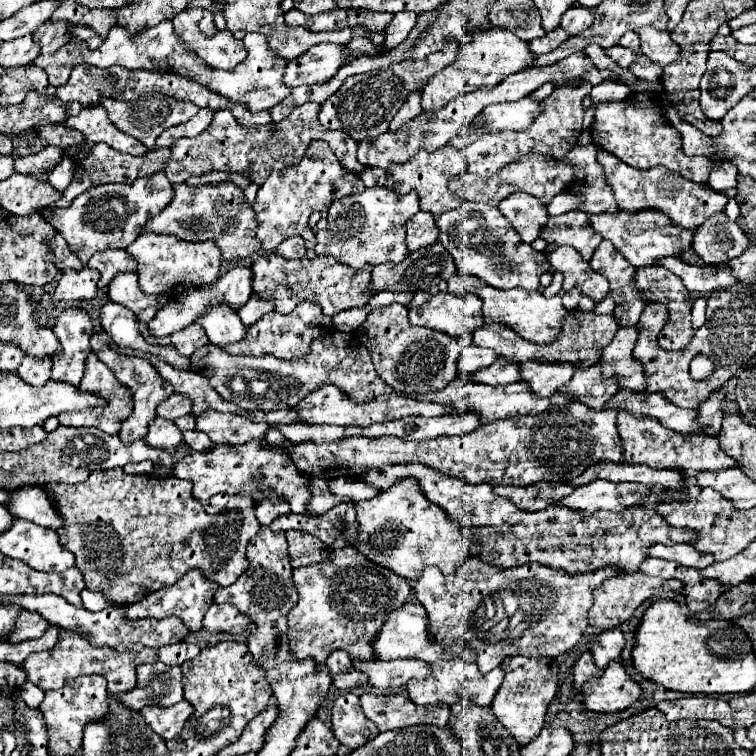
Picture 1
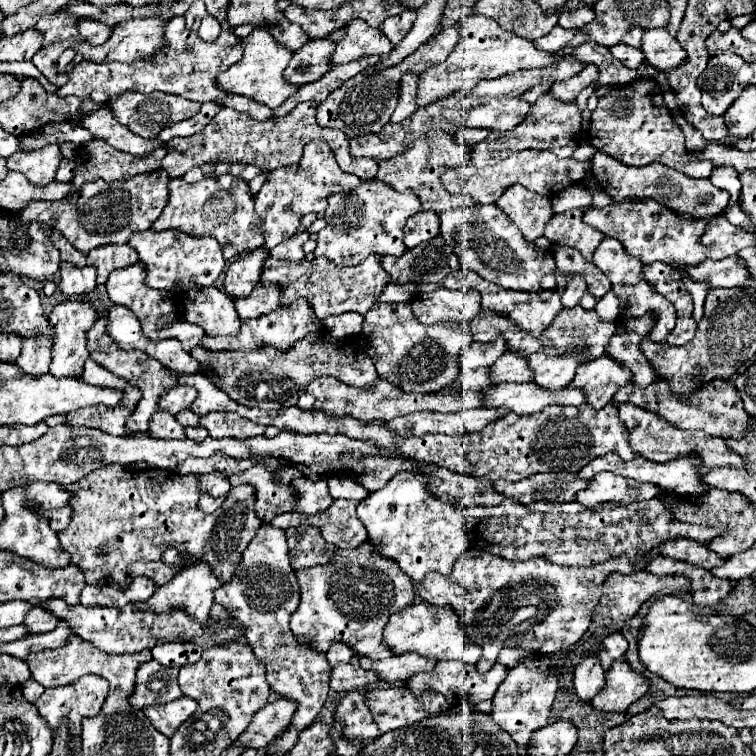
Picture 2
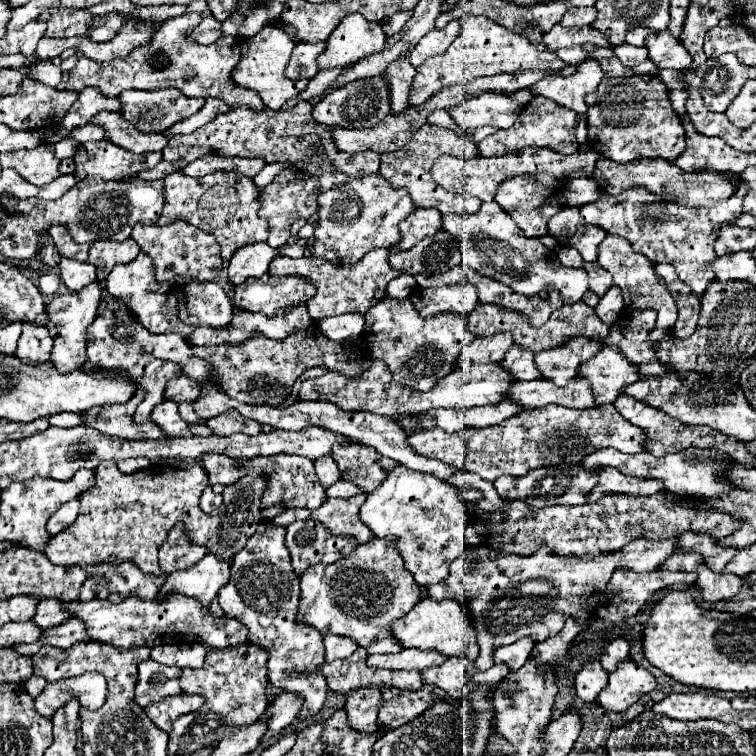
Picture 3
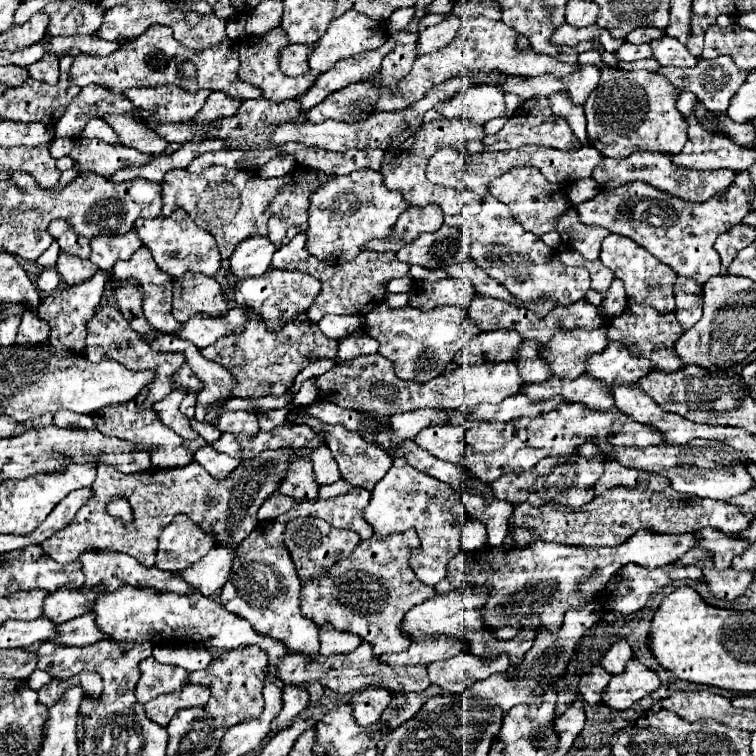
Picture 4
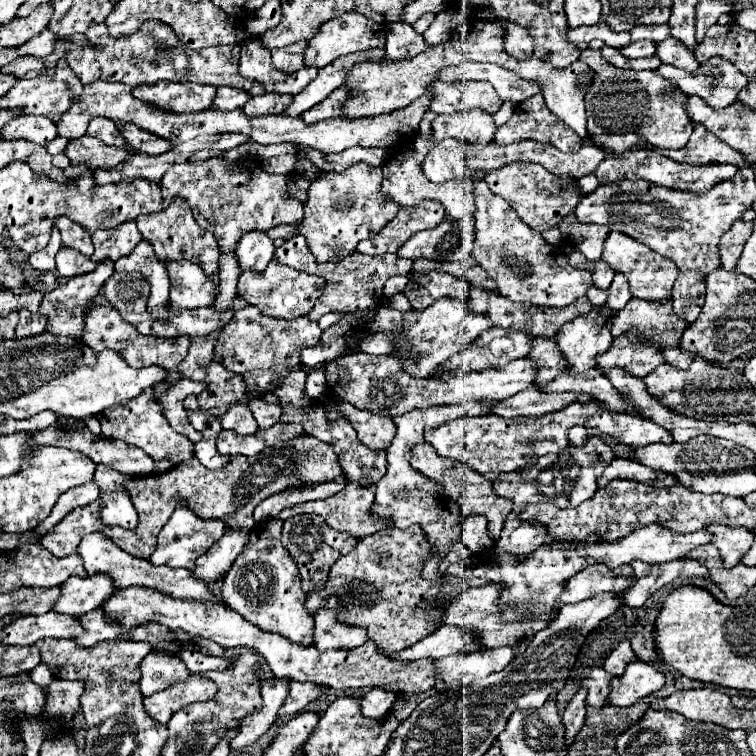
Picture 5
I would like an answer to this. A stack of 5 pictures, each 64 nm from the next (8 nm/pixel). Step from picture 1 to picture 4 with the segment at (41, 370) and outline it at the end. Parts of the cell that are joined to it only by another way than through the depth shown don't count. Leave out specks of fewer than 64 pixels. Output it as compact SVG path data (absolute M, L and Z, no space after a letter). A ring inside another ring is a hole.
M24 312L20 332L16 336L16 344L18 346L42 346L48 342L48 338L50 338L48 322L38 316L32 316L32 312Z

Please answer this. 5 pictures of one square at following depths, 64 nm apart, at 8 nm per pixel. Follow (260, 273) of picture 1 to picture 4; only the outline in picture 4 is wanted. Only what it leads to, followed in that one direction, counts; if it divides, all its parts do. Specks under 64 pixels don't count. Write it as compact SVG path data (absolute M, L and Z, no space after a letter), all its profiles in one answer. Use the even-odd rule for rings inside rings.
M306 232L298 233L288 244L280 246L280 250L272 258L272 268L276 270L300 270L308 272L310 276L318 278L322 282L322 290L316 296L314 304L308 308L308 318L312 322L318 322L326 314L366 314L376 304L382 304L386 300L386 284L392 278L400 278L408 274L410 266L400 264L396 260L394 252L362 252L356 260L346 264L330 266L326 262L320 262L318 258L310 256L310 252L304 248L304 241L307 241Z

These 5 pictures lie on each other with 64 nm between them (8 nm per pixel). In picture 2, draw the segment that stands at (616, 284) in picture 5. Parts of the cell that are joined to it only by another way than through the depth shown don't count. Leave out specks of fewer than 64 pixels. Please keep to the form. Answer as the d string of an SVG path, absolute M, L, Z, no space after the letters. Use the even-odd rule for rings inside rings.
M610 290L604 298L600 298L598 300L598 304L596 304L596 314L602 318L602 320L618 320L618 314L620 314L620 310L618 310L618 300L616 300L616 294Z

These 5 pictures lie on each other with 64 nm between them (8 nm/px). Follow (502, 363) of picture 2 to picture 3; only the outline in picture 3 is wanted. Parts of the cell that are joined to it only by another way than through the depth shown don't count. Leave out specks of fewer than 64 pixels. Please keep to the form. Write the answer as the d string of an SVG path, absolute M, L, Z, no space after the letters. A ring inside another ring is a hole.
M512 346L506 352L504 360L500 362L500 368L506 370L512 376L512 380L536 380L540 378L540 372L536 372L532 360L534 360L532 352L524 352L522 348Z

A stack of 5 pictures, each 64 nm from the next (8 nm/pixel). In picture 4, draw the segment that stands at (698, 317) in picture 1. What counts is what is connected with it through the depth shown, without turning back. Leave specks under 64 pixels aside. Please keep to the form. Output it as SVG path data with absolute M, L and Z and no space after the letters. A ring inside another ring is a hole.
M738 172L732 188L728 188L724 196L712 198L704 204L688 204L664 196L664 192L654 188L650 198L638 198L630 194L630 184L626 184L612 192L600 192L596 198L582 202L576 208L580 222L596 224L634 240L662 264L670 266L678 276L692 278L698 286L704 286L708 278L722 274L720 256L714 250L716 238L728 228L740 224L740 220L750 212L748 200L752 200L752 180L748 180L748 172Z

